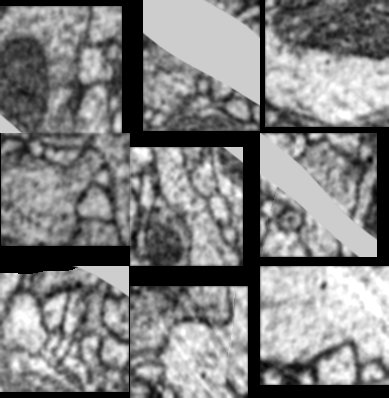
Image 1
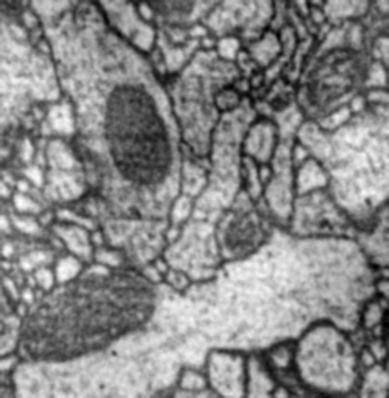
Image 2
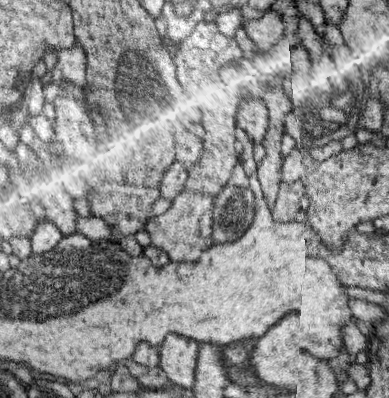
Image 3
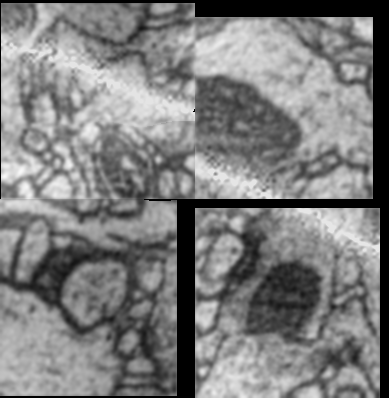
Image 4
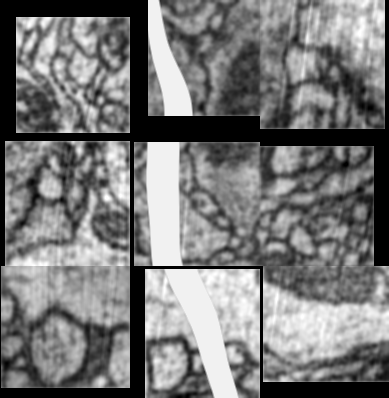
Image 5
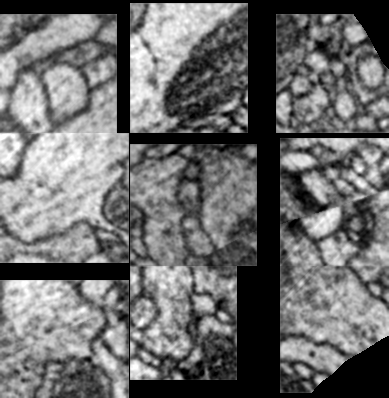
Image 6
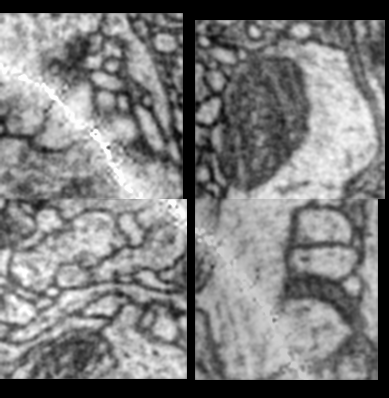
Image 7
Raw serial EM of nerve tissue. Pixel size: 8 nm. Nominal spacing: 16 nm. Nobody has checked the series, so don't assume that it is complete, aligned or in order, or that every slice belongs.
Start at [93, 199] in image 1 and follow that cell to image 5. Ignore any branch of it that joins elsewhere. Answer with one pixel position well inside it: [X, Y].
[50, 188]

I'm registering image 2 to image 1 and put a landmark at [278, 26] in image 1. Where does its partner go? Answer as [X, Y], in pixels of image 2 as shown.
[151, 302]

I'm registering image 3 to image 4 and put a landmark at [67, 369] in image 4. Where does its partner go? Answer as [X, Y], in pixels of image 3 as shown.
[287, 270]

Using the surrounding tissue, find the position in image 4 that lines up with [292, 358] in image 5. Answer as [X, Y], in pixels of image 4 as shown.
[281, 27]

